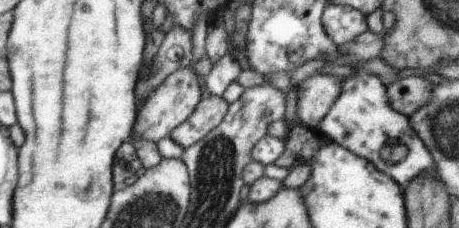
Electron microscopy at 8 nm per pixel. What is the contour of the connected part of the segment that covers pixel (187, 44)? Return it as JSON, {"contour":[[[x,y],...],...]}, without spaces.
{"contour":[[[175,25],[166,35],[151,73],[139,81],[138,101],[147,101],[179,69],[193,63],[193,31]]]}

